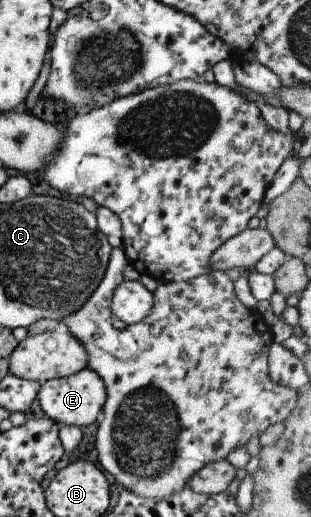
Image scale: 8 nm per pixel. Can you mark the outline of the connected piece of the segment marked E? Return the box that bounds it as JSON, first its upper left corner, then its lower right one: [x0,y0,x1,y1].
[36,367,106,428]

